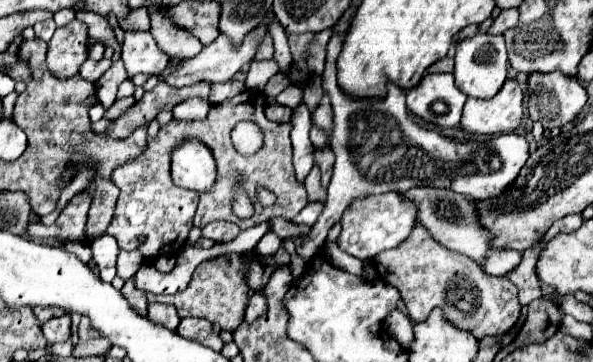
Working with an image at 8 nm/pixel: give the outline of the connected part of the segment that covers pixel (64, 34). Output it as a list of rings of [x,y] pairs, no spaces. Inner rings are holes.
[[[80,20],[56,28],[52,40],[48,42],[48,70],[58,80],[68,80],[78,74],[80,66],[88,58],[88,28]]]

